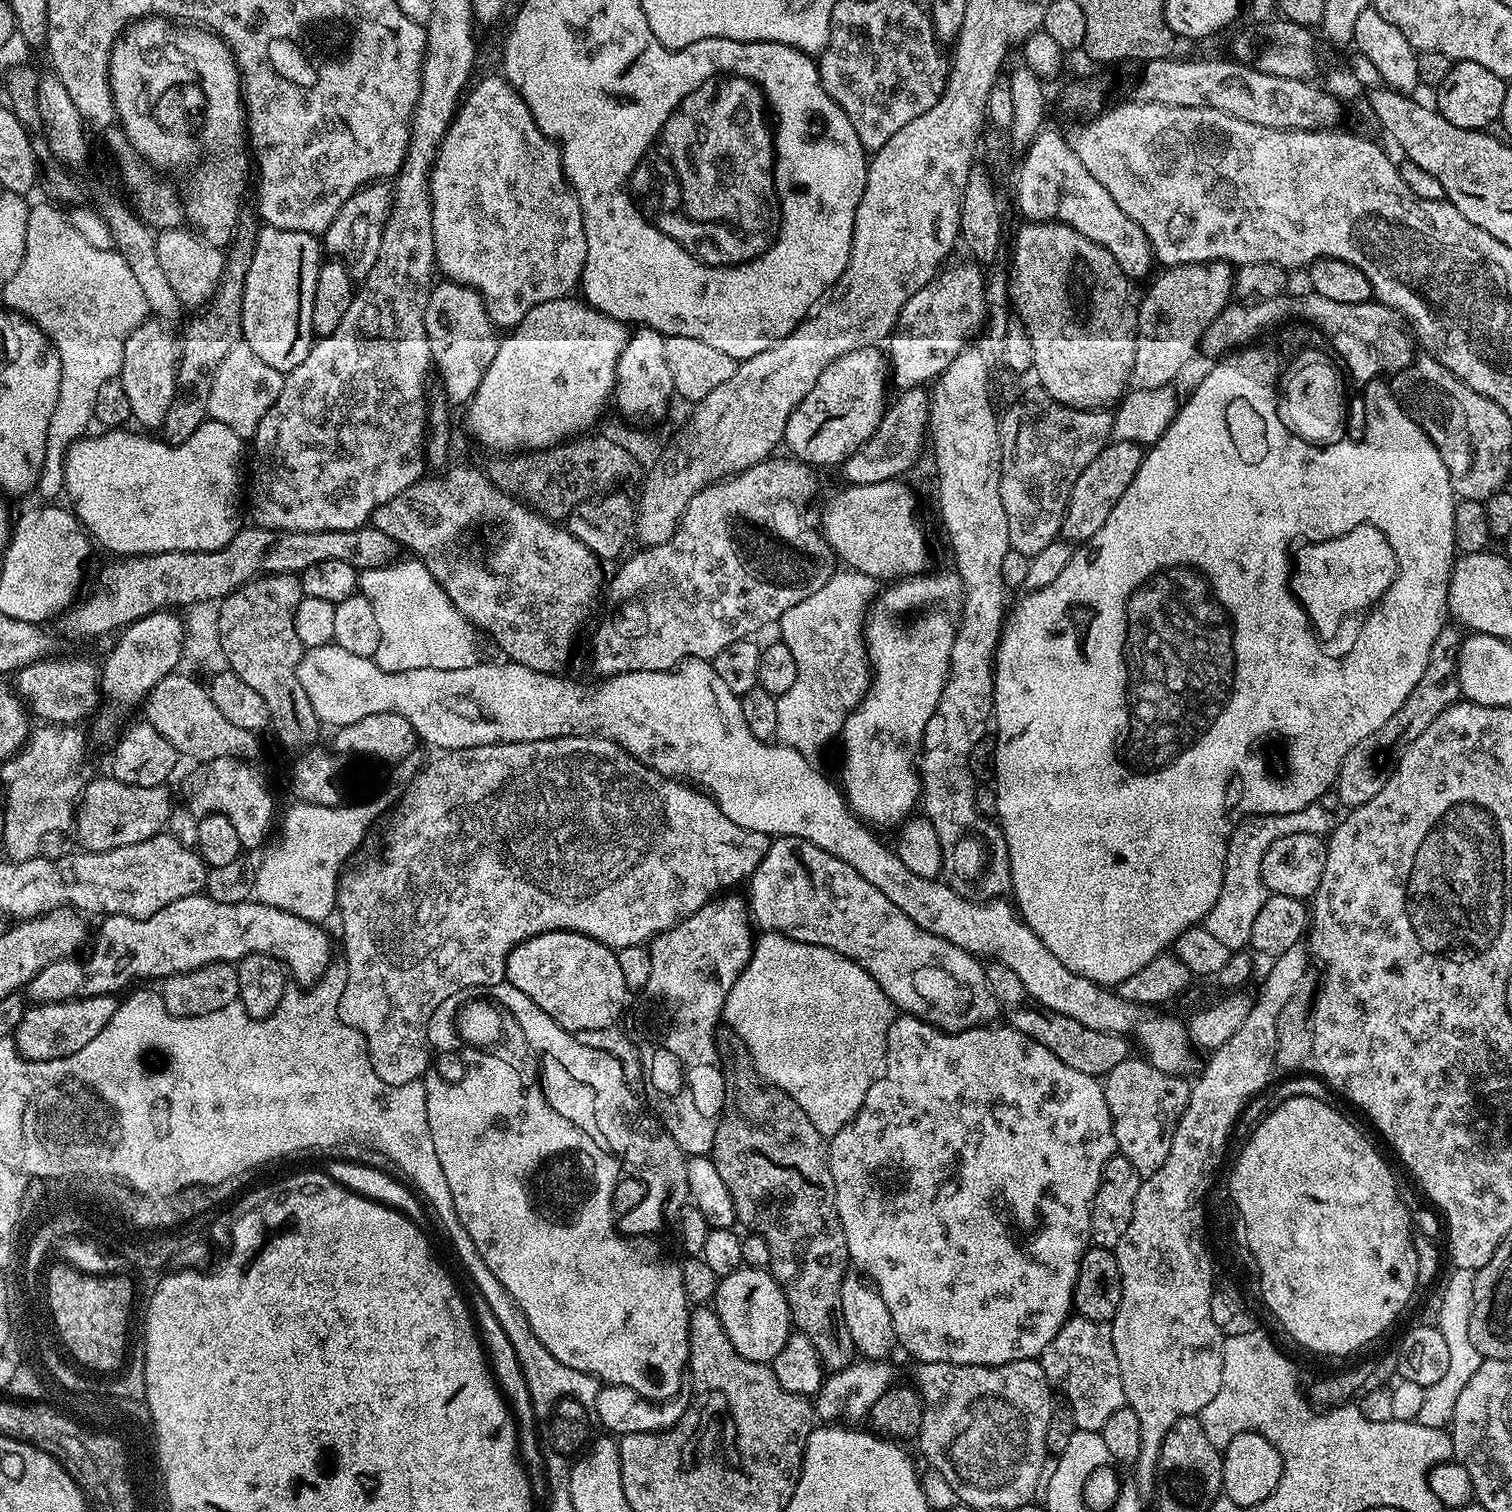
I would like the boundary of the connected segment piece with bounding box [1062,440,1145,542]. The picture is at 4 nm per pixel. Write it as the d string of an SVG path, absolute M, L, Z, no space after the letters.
M1121 440L1109 442L1104 445L1103 450L1078 474L1078 482L1074 482L1074 490L1070 490L1070 498L1064 515L1063 535L1072 542L1083 542L1089 540L1110 518L1110 510L1122 498L1126 486L1134 478L1134 474L1144 461L1145 449L1139 444L1122 442Z

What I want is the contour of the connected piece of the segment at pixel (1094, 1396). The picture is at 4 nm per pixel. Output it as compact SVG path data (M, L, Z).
M1073 1315L1054 1334L1050 1346L1038 1358L1049 1384L1060 1392L1069 1408L1077 1429L1081 1432L1099 1432L1114 1410L1125 1407L1122 1374L1112 1345L1111 1323L1088 1320Z

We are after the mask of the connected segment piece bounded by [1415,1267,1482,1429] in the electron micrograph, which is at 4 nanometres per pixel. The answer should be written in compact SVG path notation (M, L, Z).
M1453 1267L1451 1271L1448 1281L1444 1284L1444 1293L1440 1296L1440 1309L1436 1312L1436 1320L1434 1319L1435 1327L1439 1328L1446 1346L1450 1349L1450 1366L1446 1366L1446 1374L1442 1374L1442 1378L1438 1378L1434 1386L1424 1389L1425 1397L1415 1420L1416 1423L1431 1428L1447 1429L1451 1425L1454 1402L1458 1402L1458 1394L1462 1394L1466 1382L1474 1378L1482 1359L1474 1347L1474 1342L1470 1342L1470 1314L1474 1314L1476 1272L1458 1267Z

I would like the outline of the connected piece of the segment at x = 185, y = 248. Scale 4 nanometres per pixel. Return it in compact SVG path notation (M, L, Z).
M179 226L156 232L158 262L166 274L170 287L185 309L203 309L216 294L216 288L224 273L226 252L219 244L212 244L191 227Z

